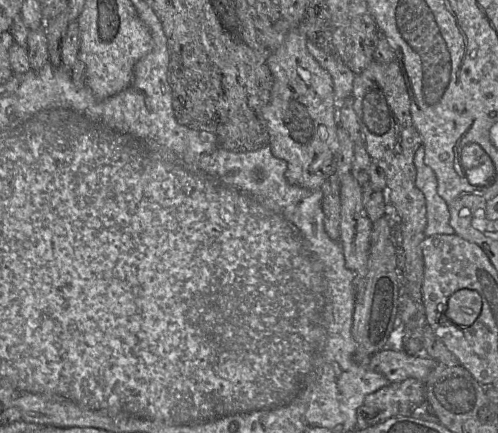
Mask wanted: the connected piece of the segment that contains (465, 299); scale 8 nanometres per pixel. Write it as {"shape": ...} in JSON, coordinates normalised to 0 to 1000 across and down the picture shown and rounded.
{"shape":[[[926,667],[902,686],[894,727],[920,755],[946,755],[966,723],[968,702],[968,686],[956,670]]]}

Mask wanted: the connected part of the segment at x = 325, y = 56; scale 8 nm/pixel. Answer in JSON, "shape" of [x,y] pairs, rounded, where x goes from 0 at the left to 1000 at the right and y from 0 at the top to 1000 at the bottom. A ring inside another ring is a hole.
{"shape":[[[620,92],[614,97],[614,109],[620,122],[665,173],[675,238],[689,236],[703,224],[715,171],[691,148],[683,129],[655,122]]]}

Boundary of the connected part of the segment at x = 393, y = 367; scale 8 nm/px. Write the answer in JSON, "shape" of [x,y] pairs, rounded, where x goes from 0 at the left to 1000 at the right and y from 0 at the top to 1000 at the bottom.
{"shape":[[[767,806],[743,822],[739,841],[747,855],[771,866],[783,885],[805,882],[819,873],[833,873],[853,885],[878,836],[853,818],[827,822],[811,808]]]}

